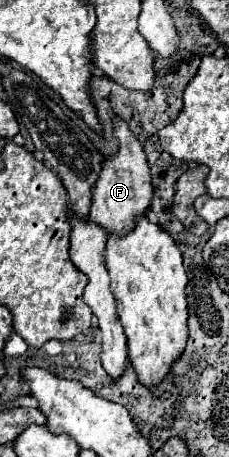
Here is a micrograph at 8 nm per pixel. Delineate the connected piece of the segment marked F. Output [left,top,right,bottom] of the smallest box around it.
[90,119,152,235]

